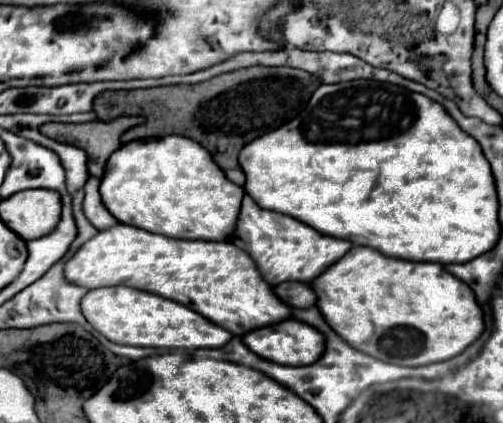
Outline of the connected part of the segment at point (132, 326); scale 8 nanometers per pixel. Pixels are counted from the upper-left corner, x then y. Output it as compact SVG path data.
M108 286L90 290L82 298L82 314L86 320L104 334L110 342L128 346L152 346L152 348L218 348L224 346L232 334L212 324L198 312L130 286Z

